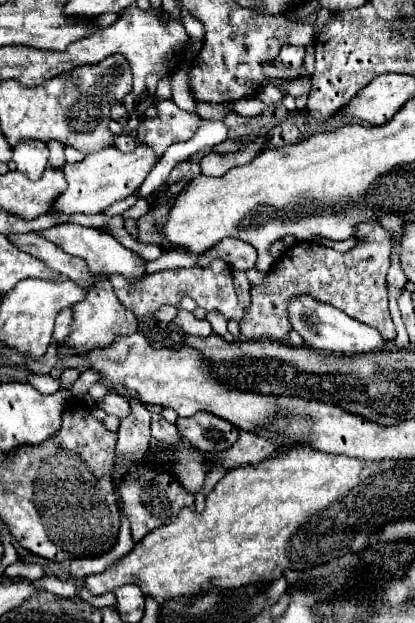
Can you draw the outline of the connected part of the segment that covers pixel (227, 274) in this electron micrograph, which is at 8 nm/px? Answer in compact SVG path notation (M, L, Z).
M222 260L212 262L208 268L192 266L192 268L174 268L174 270L162 270L162 272L146 274L140 280L136 280L136 284L134 282L128 284L128 280L122 274L112 274L108 280L110 280L114 294L118 296L120 304L124 304L126 310L134 312L136 318L150 316L160 306L166 306L166 304L178 306L184 296L190 296L206 312L212 312L212 310L222 312L228 320L230 318L240 320L240 316L244 316L244 310L240 310L240 306L238 306L238 296L236 296L234 282L232 282L232 268L228 264L224 264Z

